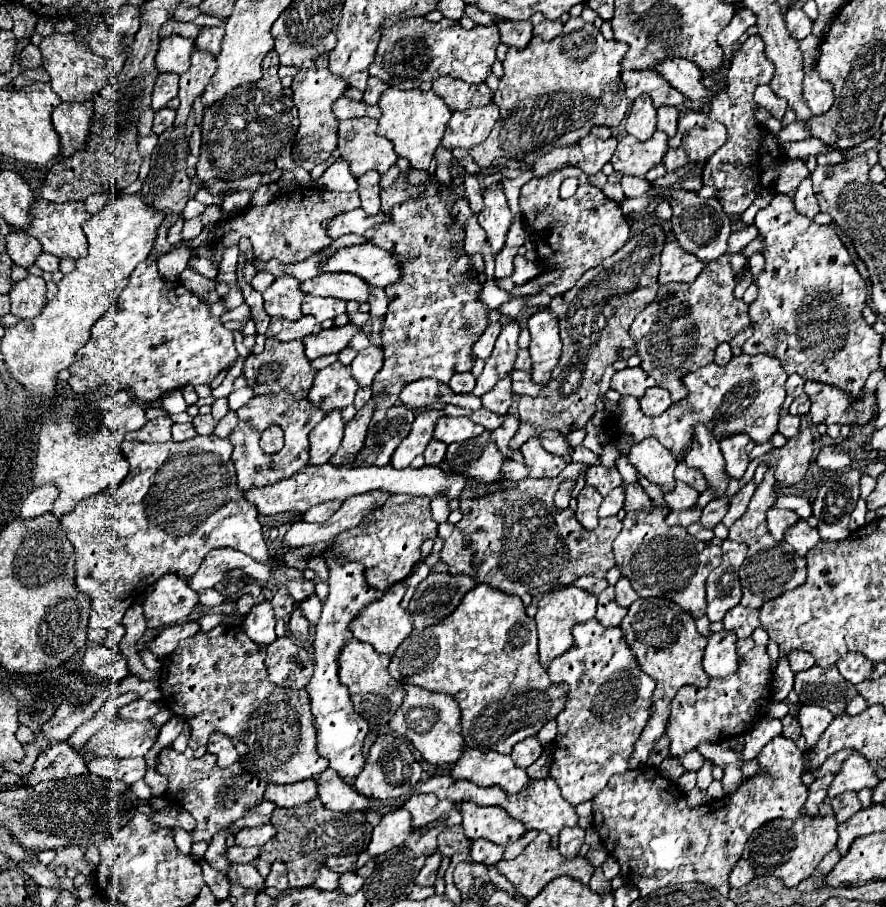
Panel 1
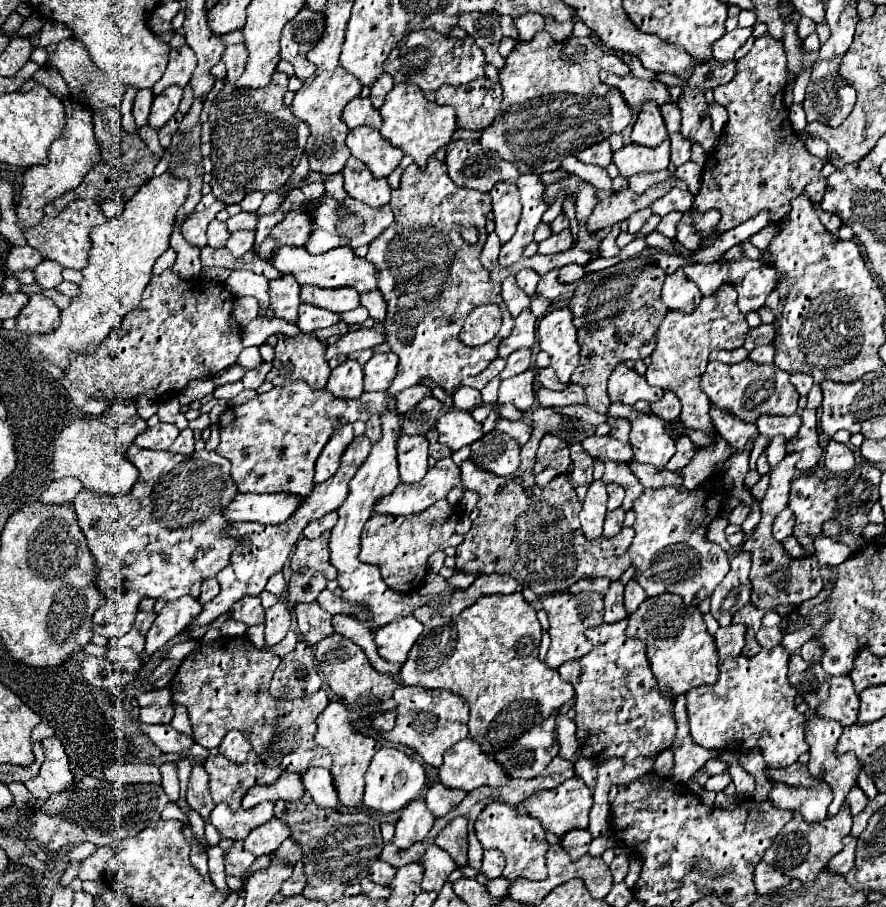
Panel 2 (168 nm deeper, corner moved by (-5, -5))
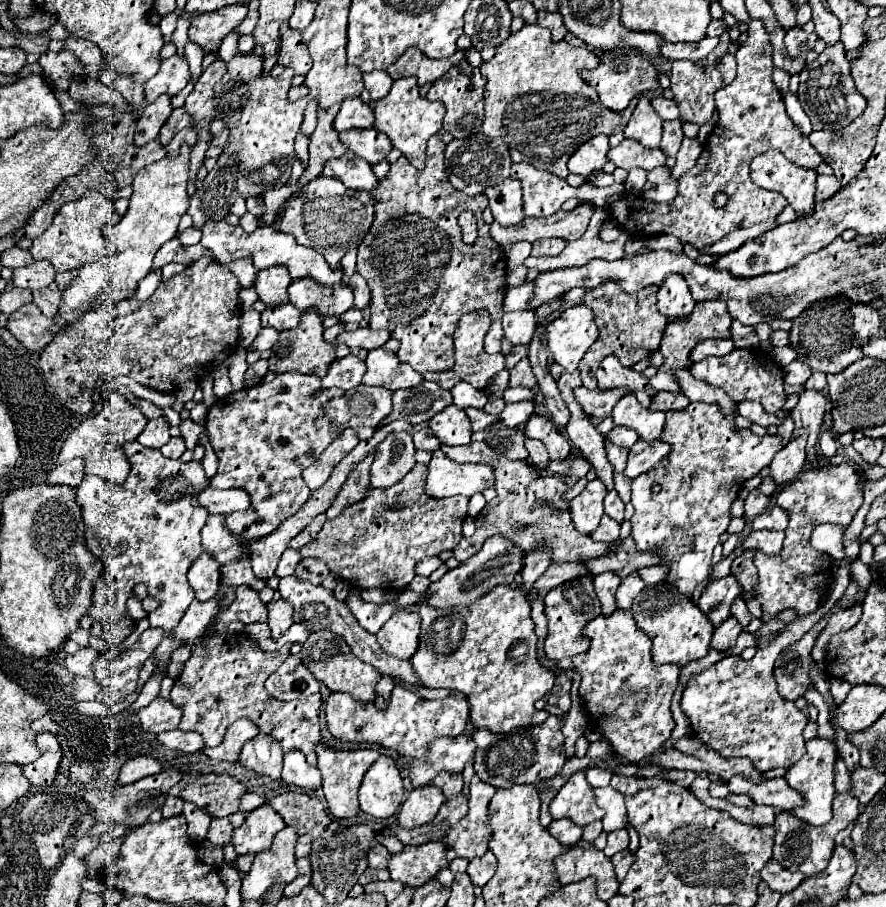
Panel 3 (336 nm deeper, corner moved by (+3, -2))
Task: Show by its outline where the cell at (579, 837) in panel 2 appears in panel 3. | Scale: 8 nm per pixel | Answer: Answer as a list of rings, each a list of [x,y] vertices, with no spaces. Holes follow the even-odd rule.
[[[562,818],[562,820],[552,820],[550,826],[548,826],[548,832],[558,840],[562,842],[564,846],[572,848],[576,846],[580,840],[582,840],[582,828],[576,826],[572,820],[568,818]]]

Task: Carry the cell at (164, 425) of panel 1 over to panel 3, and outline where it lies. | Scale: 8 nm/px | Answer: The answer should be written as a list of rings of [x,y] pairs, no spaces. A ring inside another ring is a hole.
[[[154,418],[148,420],[144,432],[136,438],[140,444],[144,444],[146,448],[160,448],[170,440],[170,432],[168,432],[170,424],[166,422],[166,418]]]

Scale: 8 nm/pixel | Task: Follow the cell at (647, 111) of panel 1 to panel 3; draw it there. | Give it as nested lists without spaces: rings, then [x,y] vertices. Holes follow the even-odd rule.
[[[644,96],[640,98],[638,106],[632,112],[630,122],[624,128],[624,136],[640,142],[646,148],[656,148],[662,136],[662,118],[654,114],[650,100]]]

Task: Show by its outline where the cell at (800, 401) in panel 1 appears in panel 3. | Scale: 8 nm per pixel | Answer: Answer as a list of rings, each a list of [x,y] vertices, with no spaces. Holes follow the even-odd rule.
[[[812,374],[806,384],[804,384],[806,390],[824,390],[826,388],[826,374]]]

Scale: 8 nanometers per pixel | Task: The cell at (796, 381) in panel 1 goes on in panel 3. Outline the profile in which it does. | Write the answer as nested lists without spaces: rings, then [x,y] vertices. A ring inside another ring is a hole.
[[[790,362],[786,368],[784,368],[784,384],[788,386],[796,386],[796,384],[804,384],[808,380],[812,372],[808,370],[808,366],[804,366],[804,362]]]

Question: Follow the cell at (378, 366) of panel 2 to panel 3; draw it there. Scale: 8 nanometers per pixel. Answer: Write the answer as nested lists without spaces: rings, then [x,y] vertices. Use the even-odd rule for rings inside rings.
[[[374,348],[366,356],[366,374],[362,378],[366,386],[384,386],[388,390],[400,390],[414,388],[422,380],[422,374],[418,374],[412,366],[402,364],[394,352]]]

